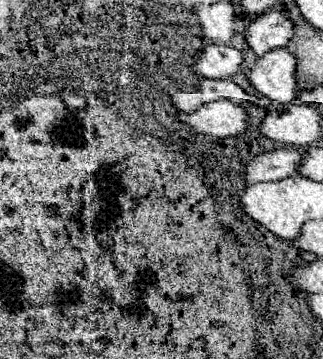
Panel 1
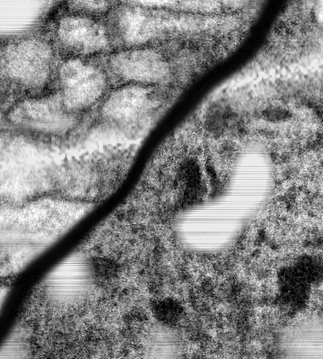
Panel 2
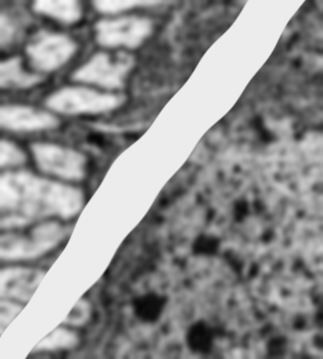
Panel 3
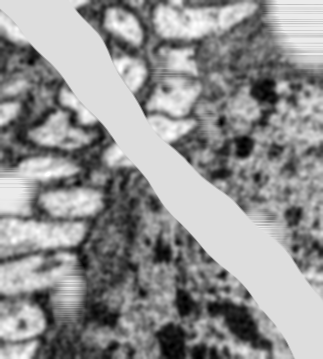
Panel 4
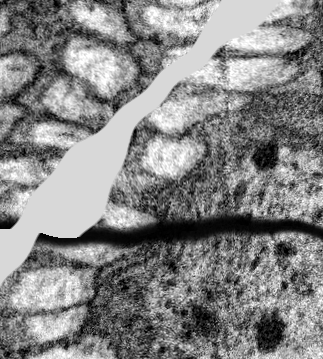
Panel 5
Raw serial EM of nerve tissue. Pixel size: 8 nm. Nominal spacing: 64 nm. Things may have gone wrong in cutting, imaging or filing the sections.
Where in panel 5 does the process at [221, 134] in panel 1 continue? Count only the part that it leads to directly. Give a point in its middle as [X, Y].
[167, 156]

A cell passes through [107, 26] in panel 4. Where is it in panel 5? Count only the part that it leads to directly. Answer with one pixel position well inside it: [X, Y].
[104, 20]

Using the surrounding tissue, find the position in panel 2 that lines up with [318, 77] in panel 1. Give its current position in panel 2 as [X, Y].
[27, 84]

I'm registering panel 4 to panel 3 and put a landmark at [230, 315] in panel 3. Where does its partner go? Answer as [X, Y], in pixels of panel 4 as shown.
[193, 289]

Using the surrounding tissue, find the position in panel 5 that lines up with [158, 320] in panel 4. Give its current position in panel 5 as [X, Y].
[182, 298]

